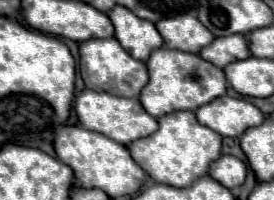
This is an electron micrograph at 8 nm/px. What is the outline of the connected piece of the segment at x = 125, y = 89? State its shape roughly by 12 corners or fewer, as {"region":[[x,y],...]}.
{"region":[[118,39],[80,43],[88,89],[138,97],[146,63]]}

